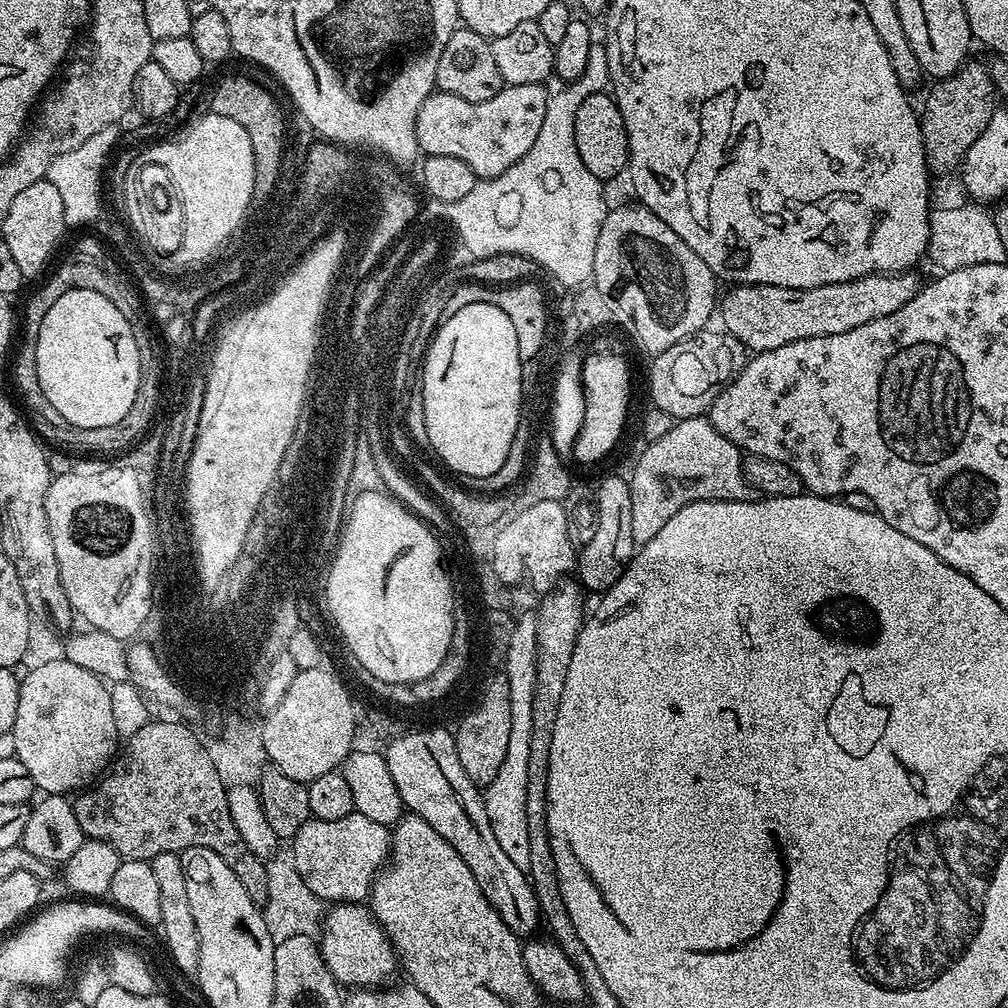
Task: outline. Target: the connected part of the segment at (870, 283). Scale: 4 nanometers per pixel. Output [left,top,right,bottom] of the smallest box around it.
[718,271,922,354]

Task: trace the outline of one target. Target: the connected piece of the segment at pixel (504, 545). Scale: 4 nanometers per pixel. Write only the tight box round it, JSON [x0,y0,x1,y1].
[490,500,578,594]

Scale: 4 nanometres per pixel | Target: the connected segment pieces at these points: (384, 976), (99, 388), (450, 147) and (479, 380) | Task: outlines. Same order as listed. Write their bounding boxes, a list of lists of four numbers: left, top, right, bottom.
[[318,903,398,986],[36,290,140,428],[416,84,550,179],[428,302,523,472]]

